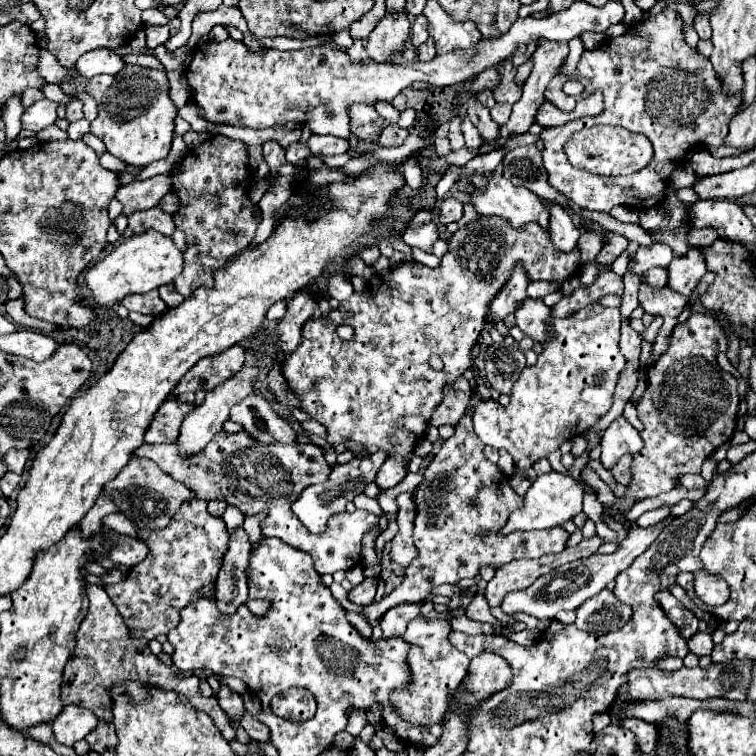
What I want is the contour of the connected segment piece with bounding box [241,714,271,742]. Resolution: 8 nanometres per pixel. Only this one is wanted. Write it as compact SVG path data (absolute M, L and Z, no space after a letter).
M245 714L245 720L241 720L241 724L243 724L243 728L245 728L245 732L251 736L251 738L255 738L255 740L259 740L259 742L271 742L271 732L269 732L269 728L265 728L265 724L261 724L257 718L253 718L251 714Z

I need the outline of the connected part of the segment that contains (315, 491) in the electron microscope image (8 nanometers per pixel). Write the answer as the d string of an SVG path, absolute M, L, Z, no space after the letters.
M375 452L371 458L353 458L347 464L335 464L331 470L331 476L327 482L317 484L317 486L307 486L301 496L291 504L291 510L297 514L297 518L315 534L321 534L327 526L327 520L337 514L343 512L347 502L351 502L357 494L363 492L363 488L375 480L375 474L379 470L379 466L385 462L385 452Z

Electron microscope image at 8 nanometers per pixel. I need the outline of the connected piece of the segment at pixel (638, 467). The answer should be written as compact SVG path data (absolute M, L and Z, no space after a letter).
M691 314L687 322L677 324L669 336L669 348L659 356L659 360L649 366L647 370L647 390L643 392L641 400L637 402L639 420L643 422L641 438L645 440L645 446L637 456L633 456L633 482L629 484L629 490L623 498L615 502L607 514L619 516L619 512L625 512L633 506L633 502L641 498L653 498L661 492L669 492L675 488L675 482L681 474L699 474L703 460L707 460L721 444L729 442L735 428L737 428L737 408L739 408L739 384L737 378L723 372L717 364L717 352L725 352L727 348L727 336L719 322L709 314Z

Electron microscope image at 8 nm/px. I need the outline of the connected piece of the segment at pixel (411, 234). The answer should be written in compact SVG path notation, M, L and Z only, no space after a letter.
M429 222L417 230L413 228L405 228L403 236L401 236L409 246L413 248L419 248L419 250L425 250L425 252L431 252L433 250L433 244L439 240L439 230L437 230L437 224L435 222Z

